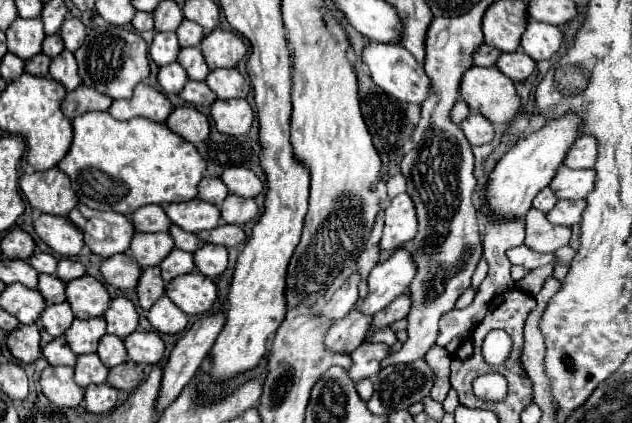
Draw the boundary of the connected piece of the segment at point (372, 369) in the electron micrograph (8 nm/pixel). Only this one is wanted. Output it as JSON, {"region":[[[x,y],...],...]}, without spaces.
{"region":[[[363,342],[359,348],[355,348],[351,352],[353,368],[349,370],[353,382],[375,376],[379,372],[379,362],[389,354],[389,350],[391,348],[387,344],[369,344],[369,342]]]}

